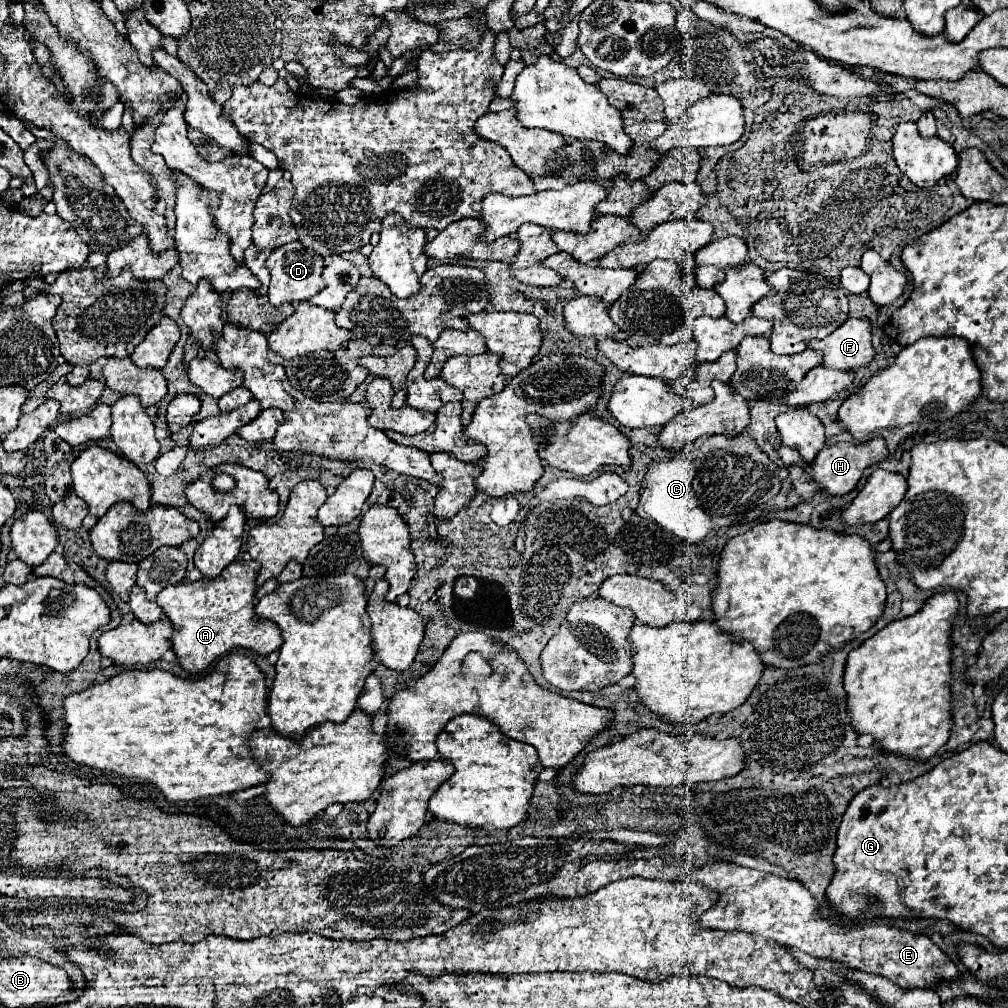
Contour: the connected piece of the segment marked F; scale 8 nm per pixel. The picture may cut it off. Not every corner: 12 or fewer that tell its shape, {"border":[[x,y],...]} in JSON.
{"border":[[847,318],[809,348],[827,368],[867,366],[875,348],[871,320]]}

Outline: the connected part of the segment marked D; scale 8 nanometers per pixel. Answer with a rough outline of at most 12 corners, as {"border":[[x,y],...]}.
{"border":[[299,240],[273,250],[273,306],[309,300],[325,288],[323,258]]}

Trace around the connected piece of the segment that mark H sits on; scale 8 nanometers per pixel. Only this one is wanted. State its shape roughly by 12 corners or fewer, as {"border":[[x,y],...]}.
{"border":[[881,436],[825,446],[805,470],[845,496],[889,456]]}

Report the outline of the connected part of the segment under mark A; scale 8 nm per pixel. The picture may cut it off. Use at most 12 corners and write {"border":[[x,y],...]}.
{"border":[[261,564],[159,592],[191,674],[229,650],[269,656],[281,630],[253,612]]}

